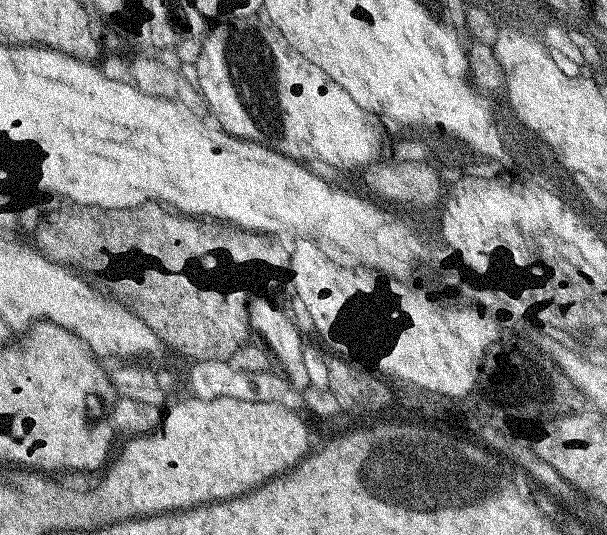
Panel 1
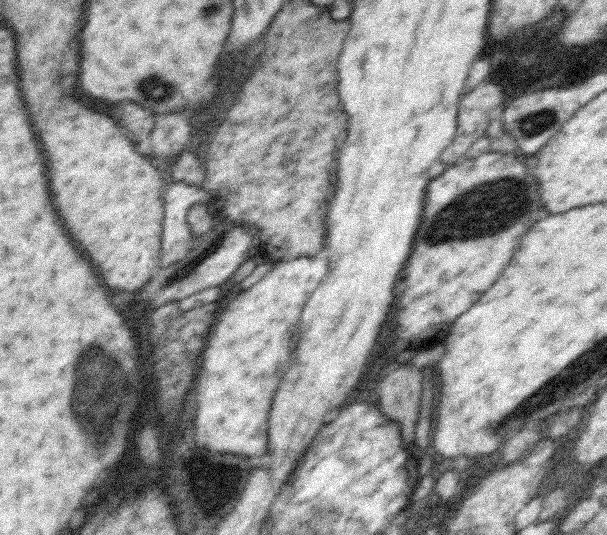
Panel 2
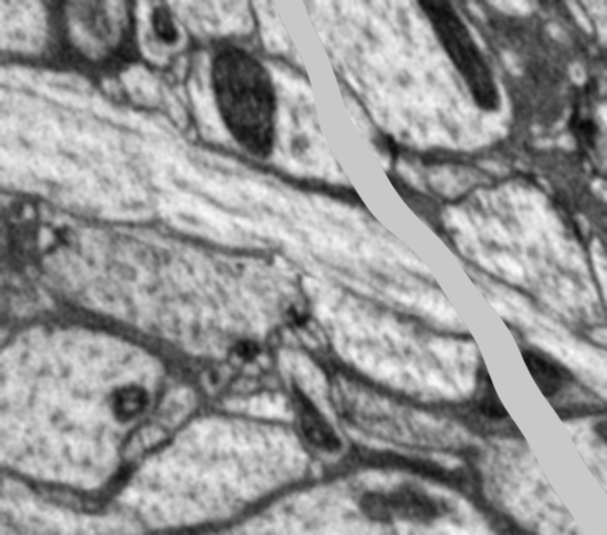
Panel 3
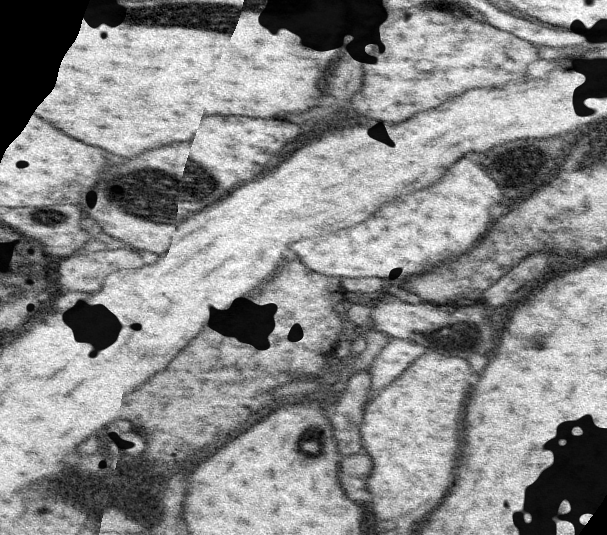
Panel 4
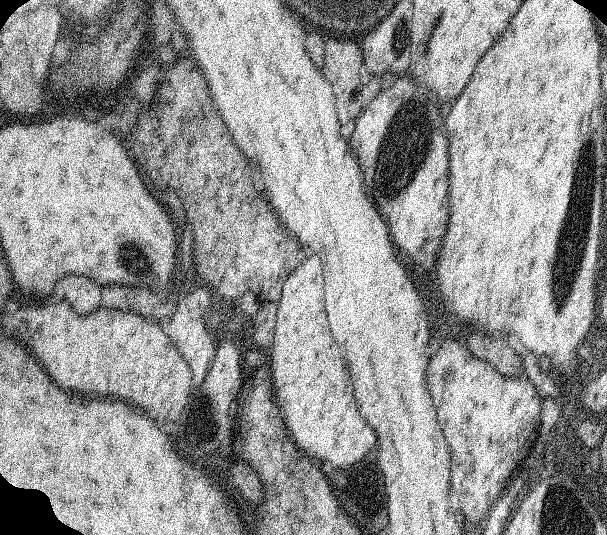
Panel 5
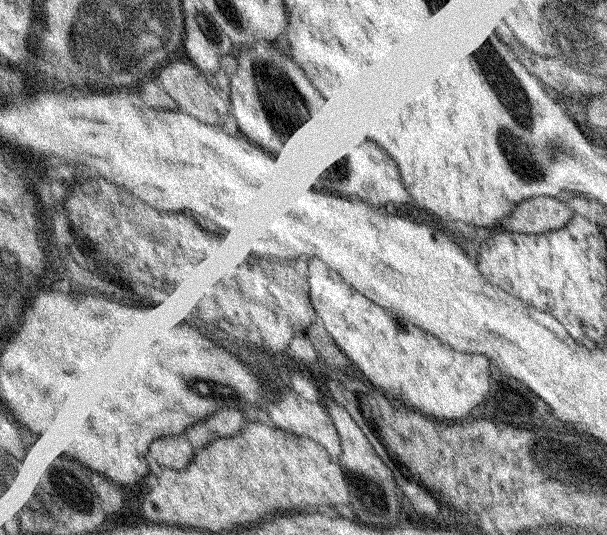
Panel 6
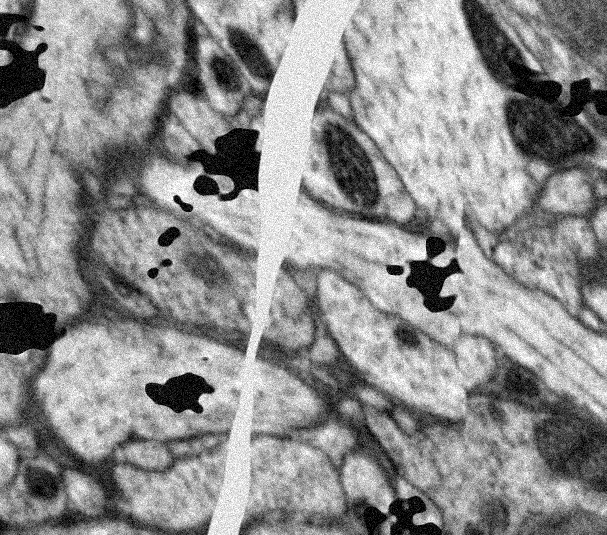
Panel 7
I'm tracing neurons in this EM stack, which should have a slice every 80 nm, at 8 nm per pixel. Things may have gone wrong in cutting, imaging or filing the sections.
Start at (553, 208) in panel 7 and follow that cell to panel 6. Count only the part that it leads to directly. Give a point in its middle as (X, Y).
(541, 216)

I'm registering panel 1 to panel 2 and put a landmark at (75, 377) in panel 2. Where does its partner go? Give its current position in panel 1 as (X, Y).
(390, 506)

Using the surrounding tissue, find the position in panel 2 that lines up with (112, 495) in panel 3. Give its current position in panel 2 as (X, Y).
(76, 108)

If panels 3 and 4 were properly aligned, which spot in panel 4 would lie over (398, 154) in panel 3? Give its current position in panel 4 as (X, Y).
(280, 114)

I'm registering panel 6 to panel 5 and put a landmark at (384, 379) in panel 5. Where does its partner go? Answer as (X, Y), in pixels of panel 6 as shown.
(451, 304)

